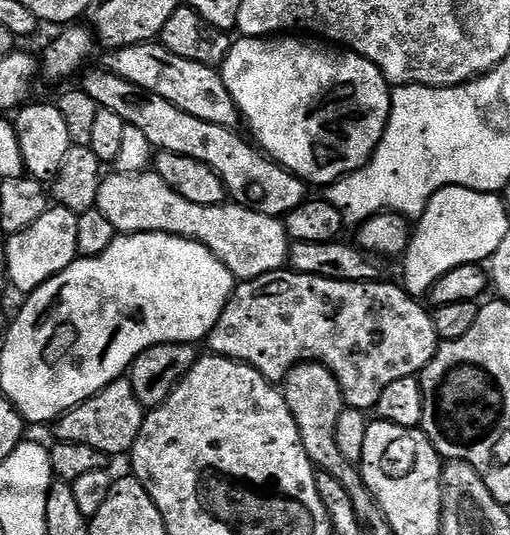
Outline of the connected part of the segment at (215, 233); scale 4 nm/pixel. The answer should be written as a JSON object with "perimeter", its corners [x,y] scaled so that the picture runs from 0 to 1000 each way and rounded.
{"perimeter":[[[306,321],[280,325],[231,325],[200,331],[192,351],[188,391],[218,411],[218,419],[241,437],[341,437],[353,445],[373,445],[398,456],[408,467],[453,507],[459,521],[486,523],[506,520],[553,503],[567,486],[571,447],[559,434],[559,424],[545,409],[525,407],[498,393],[486,393],[463,381],[435,381],[429,385],[400,385],[375,381],[375,374],[359,374],[351,359],[343,359],[325,344]]]}

